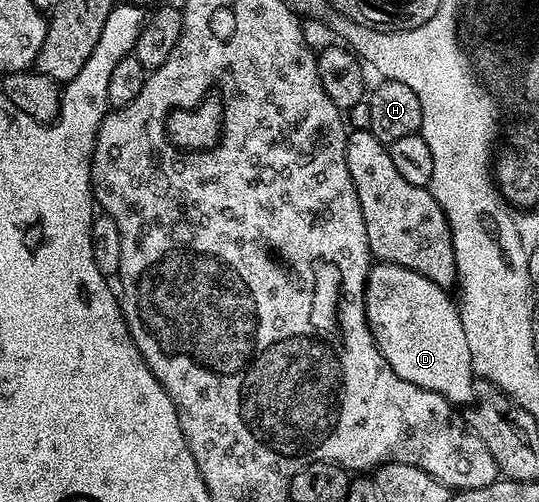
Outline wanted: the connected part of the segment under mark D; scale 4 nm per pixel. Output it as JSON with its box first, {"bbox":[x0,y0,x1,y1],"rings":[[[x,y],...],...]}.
{"bbox":[366,262,476,405],"rings":[[[375,262],[366,278],[366,320],[384,361],[401,379],[440,393],[451,405],[470,405],[476,399],[472,353],[468,353],[459,304],[450,300],[450,294],[412,269]]]}

